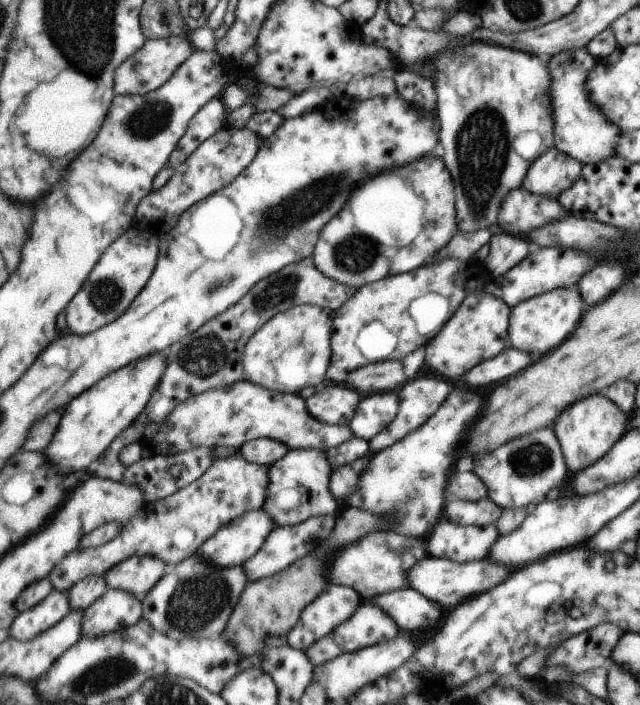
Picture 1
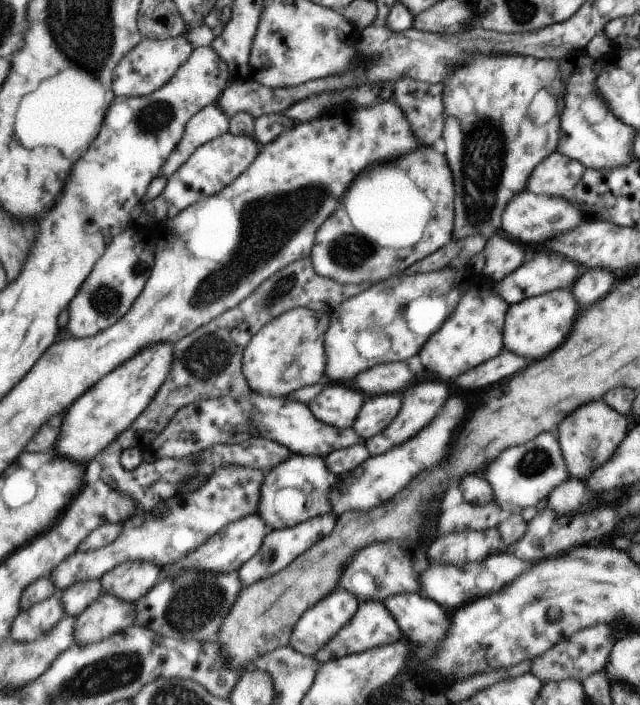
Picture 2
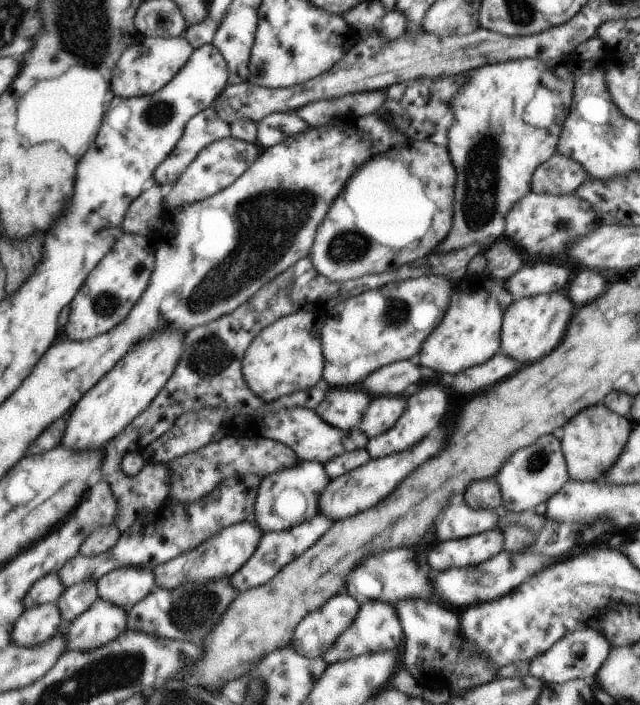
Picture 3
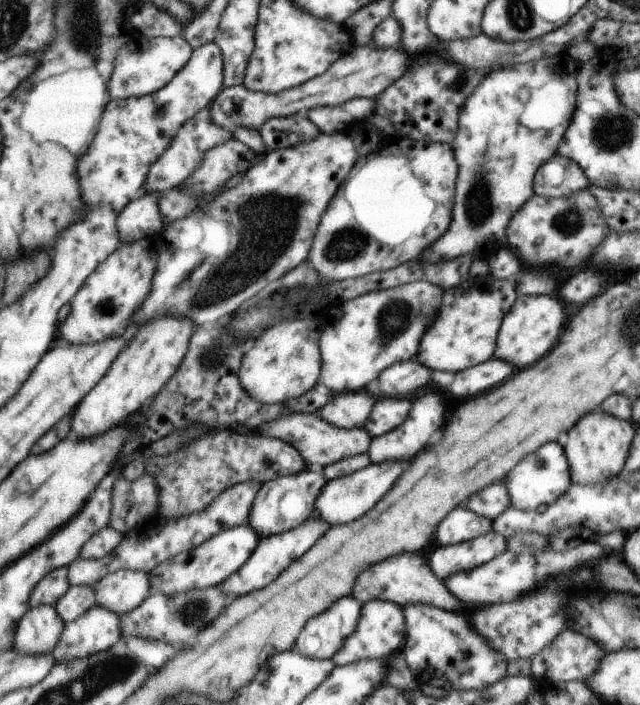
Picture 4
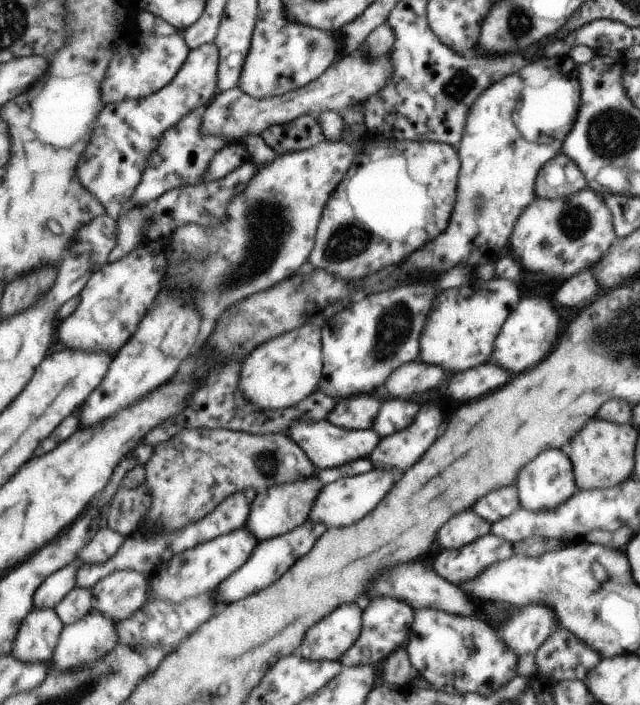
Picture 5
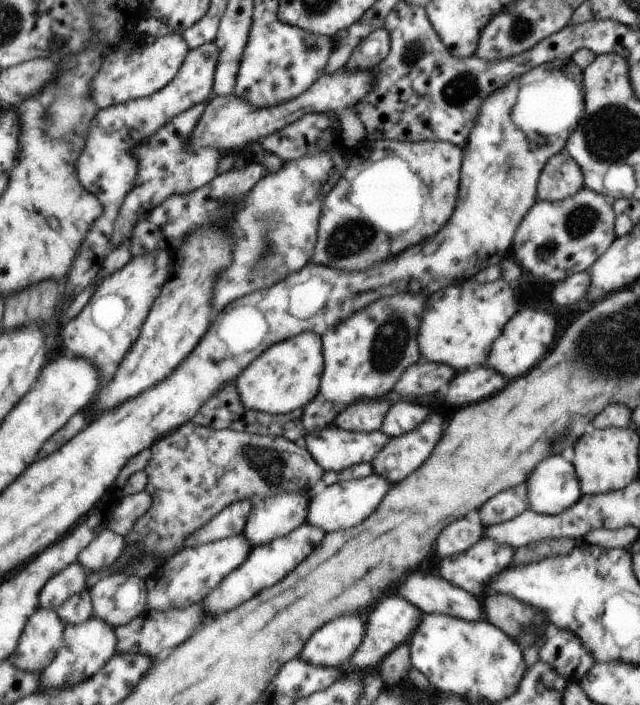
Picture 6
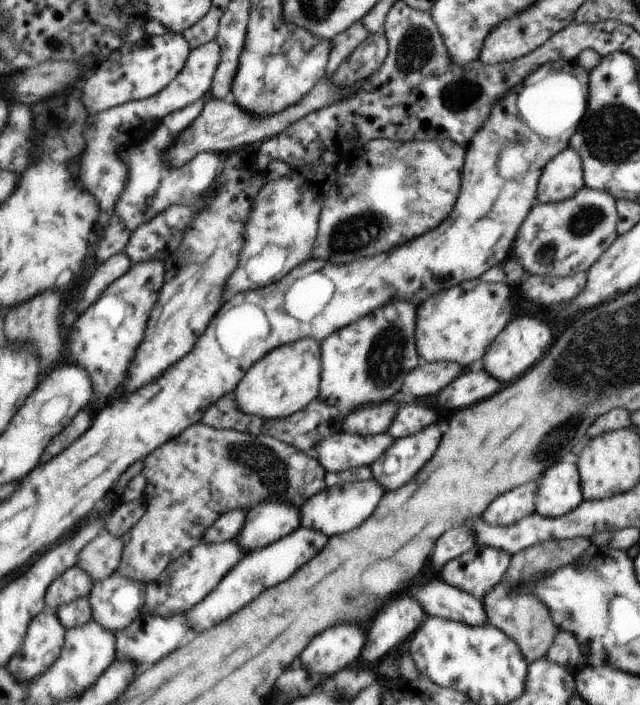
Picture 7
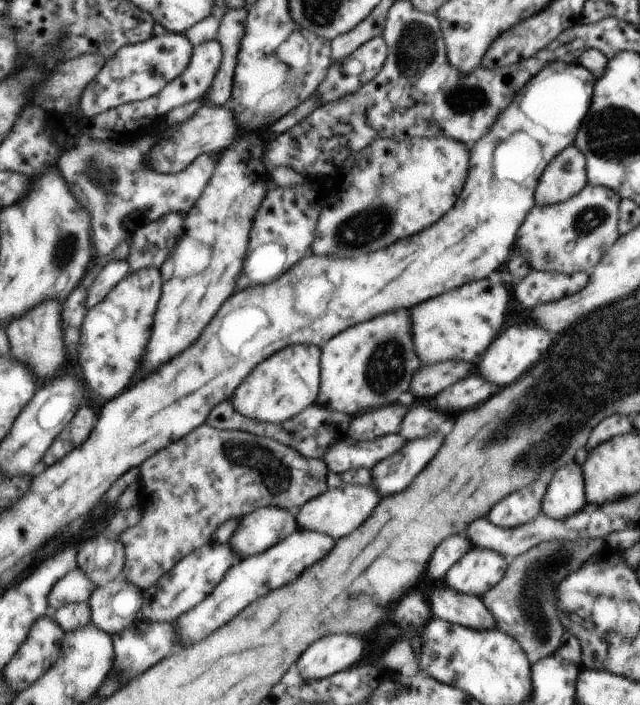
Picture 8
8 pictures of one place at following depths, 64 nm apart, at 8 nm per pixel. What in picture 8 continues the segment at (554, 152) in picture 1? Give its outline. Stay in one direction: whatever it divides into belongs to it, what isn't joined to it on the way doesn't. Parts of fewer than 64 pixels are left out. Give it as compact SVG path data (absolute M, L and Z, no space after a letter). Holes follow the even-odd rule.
M573 144L560 150L539 175L536 205L559 204L579 193L588 182L586 166L585 154Z

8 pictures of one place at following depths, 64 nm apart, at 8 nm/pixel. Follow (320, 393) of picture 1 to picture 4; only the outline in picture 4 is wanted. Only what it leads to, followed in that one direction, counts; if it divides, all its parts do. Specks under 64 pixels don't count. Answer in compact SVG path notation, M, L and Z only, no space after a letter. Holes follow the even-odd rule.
M367 391L333 394L329 402L317 410L317 415L341 429L363 428L372 416L376 399L375 393Z

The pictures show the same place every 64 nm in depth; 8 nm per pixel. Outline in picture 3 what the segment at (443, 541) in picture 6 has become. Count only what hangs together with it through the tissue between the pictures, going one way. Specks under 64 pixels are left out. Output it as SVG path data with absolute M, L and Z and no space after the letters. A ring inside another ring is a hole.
M453 504L445 510L445 518L437 522L435 534L439 541L465 538L495 529L498 521L498 510L473 510L465 504Z

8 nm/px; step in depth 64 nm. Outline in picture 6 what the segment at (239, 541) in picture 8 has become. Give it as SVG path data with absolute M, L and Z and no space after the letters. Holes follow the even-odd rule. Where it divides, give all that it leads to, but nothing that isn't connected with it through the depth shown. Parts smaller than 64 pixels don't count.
M283 492L254 501L243 534L253 548L291 534L307 523L310 496L305 492Z

